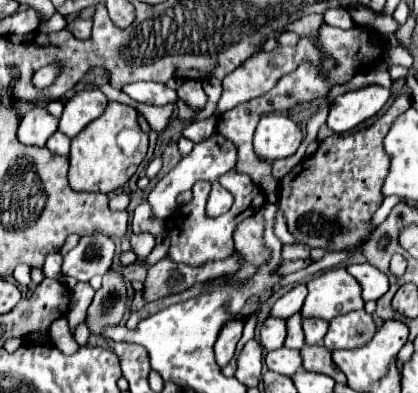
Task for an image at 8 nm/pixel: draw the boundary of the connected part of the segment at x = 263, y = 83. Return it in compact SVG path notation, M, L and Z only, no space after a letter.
M301 38L301 42L297 46L279 46L275 48L273 52L257 52L255 56L251 56L251 60L245 60L239 68L235 68L233 72L229 72L225 78L223 78L223 94L217 102L217 108L215 108L215 116L235 108L237 104L243 104L243 102L249 102L257 96L263 96L267 94L273 86L275 86L275 80L279 80L279 76L291 72L297 68L297 64L301 64L303 58L309 58L313 60L319 68L321 68L321 56L319 56L319 48L307 40L307 38Z

